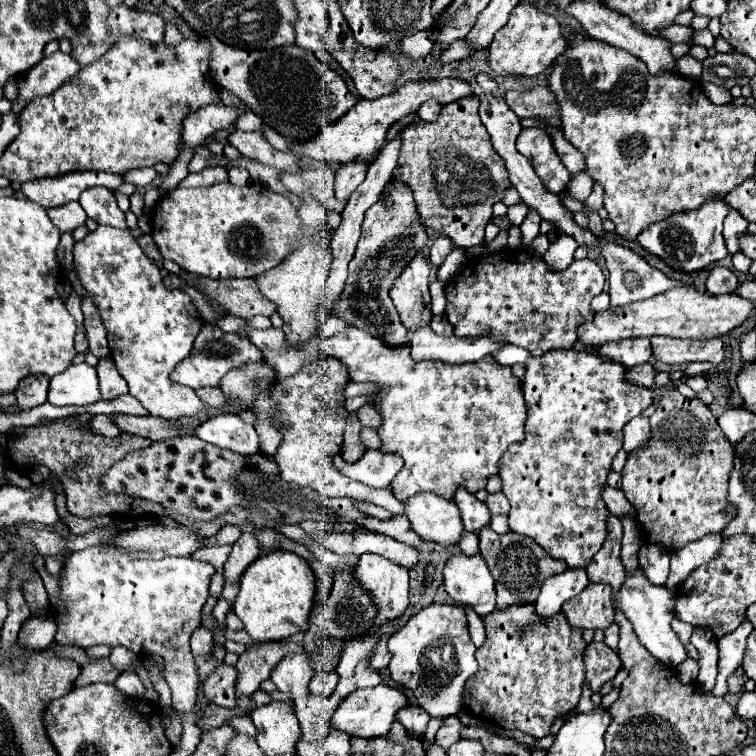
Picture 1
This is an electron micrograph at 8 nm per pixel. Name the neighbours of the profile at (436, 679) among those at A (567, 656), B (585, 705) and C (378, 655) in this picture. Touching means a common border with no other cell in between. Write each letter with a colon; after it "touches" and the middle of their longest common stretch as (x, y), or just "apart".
A: touches (468, 678)
B: apart
C: touches (388, 651)

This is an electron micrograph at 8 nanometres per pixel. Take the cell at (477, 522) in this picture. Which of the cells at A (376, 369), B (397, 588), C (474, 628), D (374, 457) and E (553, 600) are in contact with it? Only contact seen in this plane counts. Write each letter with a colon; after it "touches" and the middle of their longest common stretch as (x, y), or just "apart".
A: touches (465, 488)
B: apart
C: apart
D: apart
E: apart

